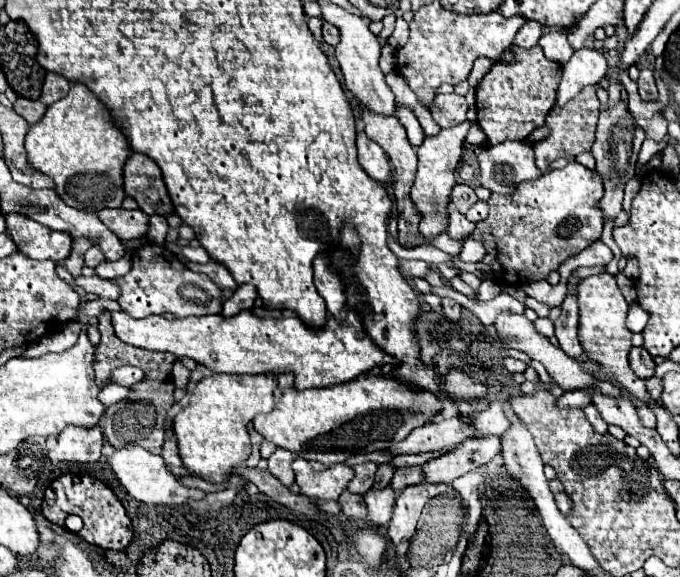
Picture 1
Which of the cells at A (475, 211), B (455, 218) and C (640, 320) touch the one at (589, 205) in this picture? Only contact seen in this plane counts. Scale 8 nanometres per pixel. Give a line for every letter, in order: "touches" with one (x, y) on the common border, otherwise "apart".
A: touches (487, 213)
B: touches (470, 232)
C: apart

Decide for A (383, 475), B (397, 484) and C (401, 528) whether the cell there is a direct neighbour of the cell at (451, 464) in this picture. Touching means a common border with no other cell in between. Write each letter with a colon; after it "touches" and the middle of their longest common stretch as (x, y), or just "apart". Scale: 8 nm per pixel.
A: apart
B: touches (420, 473)
C: touches (436, 482)

